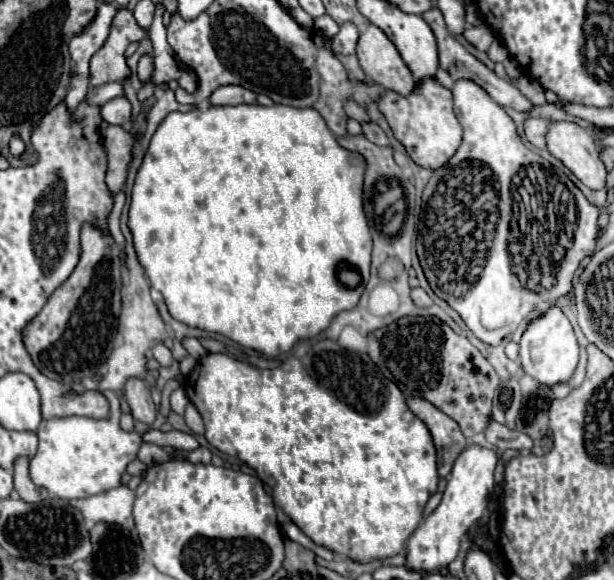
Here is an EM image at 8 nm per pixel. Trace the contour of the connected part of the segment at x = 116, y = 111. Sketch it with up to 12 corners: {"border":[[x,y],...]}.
{"border":[[121,95],[101,105],[109,125],[129,125],[131,105]]}

